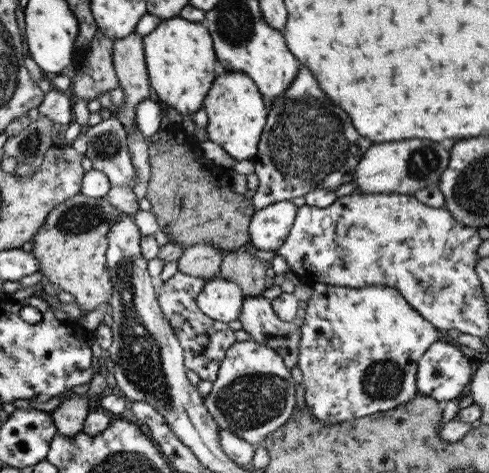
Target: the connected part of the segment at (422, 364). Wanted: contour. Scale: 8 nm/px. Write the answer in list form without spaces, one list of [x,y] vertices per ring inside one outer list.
[[[438,341],[432,344],[432,347],[428,348],[417,362],[417,392],[431,396],[442,405],[452,398],[461,397],[472,378],[471,356],[471,353],[452,341]]]

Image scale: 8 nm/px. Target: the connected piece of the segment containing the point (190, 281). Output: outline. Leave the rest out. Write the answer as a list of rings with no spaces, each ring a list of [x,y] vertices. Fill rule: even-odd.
[[[177,272],[173,278],[159,284],[157,300],[164,317],[171,324],[174,335],[182,346],[187,368],[194,370],[202,380],[214,382],[218,377],[218,371],[226,352],[237,341],[235,332],[228,327],[228,323],[213,320],[198,309],[198,294],[202,292],[202,288],[206,286],[208,281]]]

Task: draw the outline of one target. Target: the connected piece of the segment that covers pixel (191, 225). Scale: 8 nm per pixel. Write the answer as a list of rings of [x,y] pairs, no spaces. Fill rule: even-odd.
[[[177,127],[159,130],[146,139],[151,173],[145,198],[150,202],[150,212],[156,216],[159,228],[172,242],[182,248],[206,243],[223,252],[251,242],[249,224],[256,210],[250,199],[232,190],[229,173],[207,160],[198,144]]]

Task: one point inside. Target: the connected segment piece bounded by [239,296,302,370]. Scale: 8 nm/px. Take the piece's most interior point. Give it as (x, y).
(258, 318)

